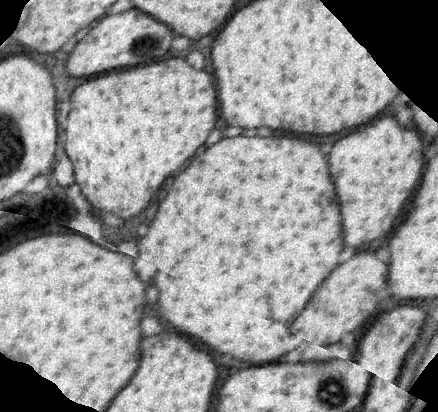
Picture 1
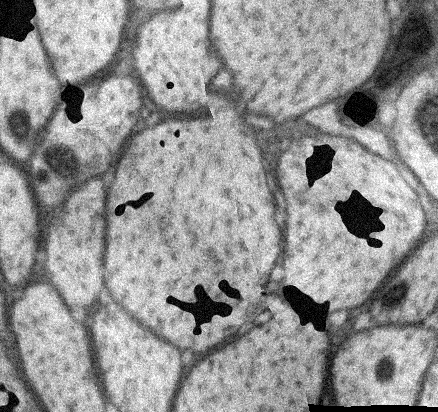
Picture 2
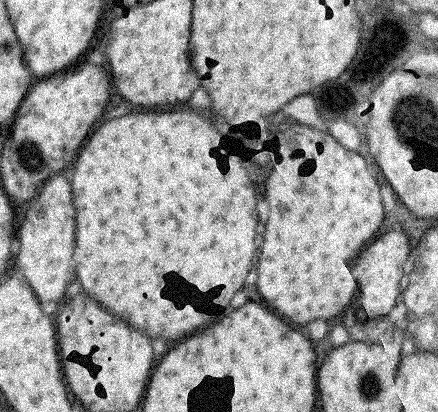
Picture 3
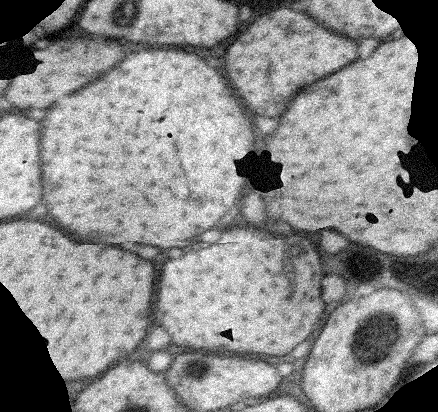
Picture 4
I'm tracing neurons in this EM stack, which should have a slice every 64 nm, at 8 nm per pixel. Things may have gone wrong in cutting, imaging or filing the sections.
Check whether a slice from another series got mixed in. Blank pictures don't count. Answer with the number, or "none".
none

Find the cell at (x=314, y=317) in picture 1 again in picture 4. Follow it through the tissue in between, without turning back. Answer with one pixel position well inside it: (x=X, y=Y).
(x=50, y=76)

